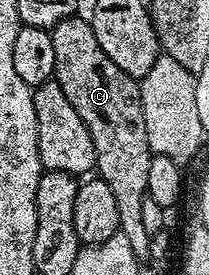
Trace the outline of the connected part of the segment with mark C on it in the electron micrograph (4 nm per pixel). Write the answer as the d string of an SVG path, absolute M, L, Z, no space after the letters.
M74 16L63 20L51 33L55 44L53 78L59 88L63 88L75 112L79 112L79 120L87 124L87 132L91 132L97 157L95 170L115 196L121 225L119 232L127 236L137 259L148 259L151 235L143 228L143 200L149 193L147 168L151 168L153 154L149 149L138 79L127 76L127 72L99 48L99 40L95 40L88 17Z

